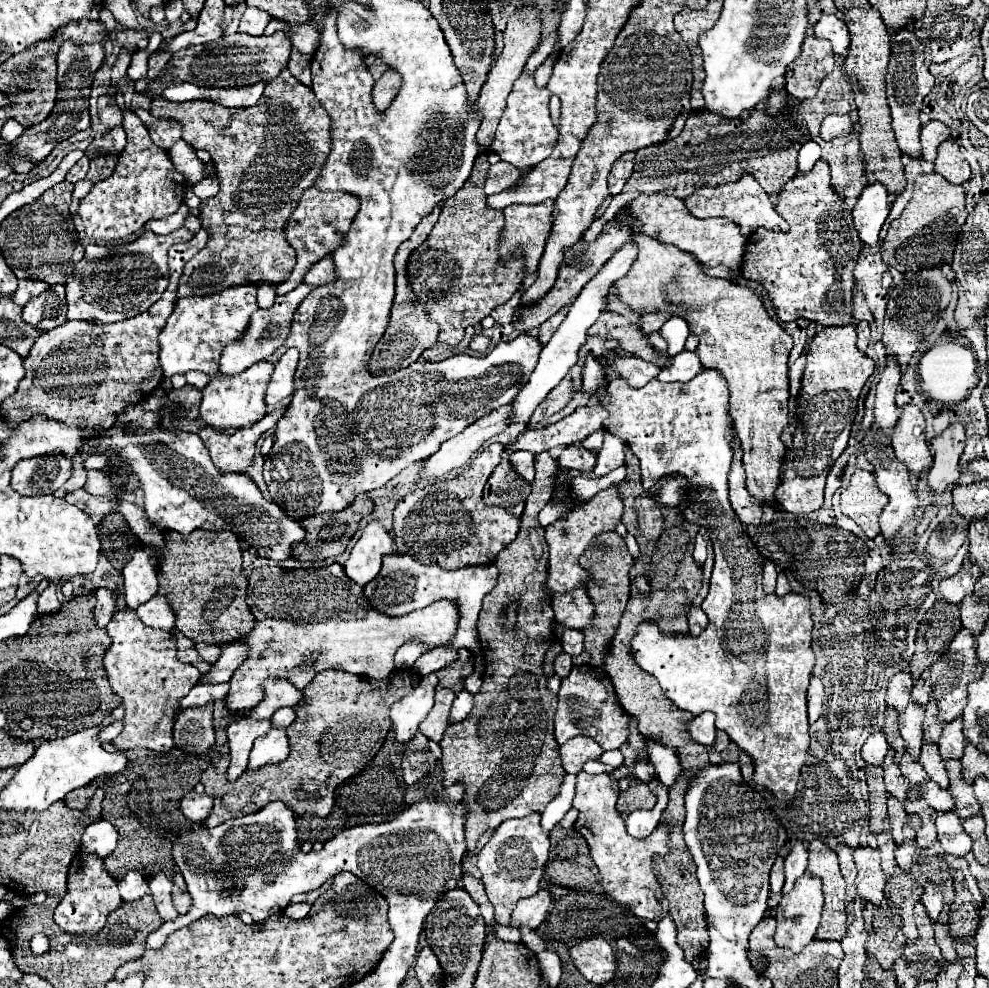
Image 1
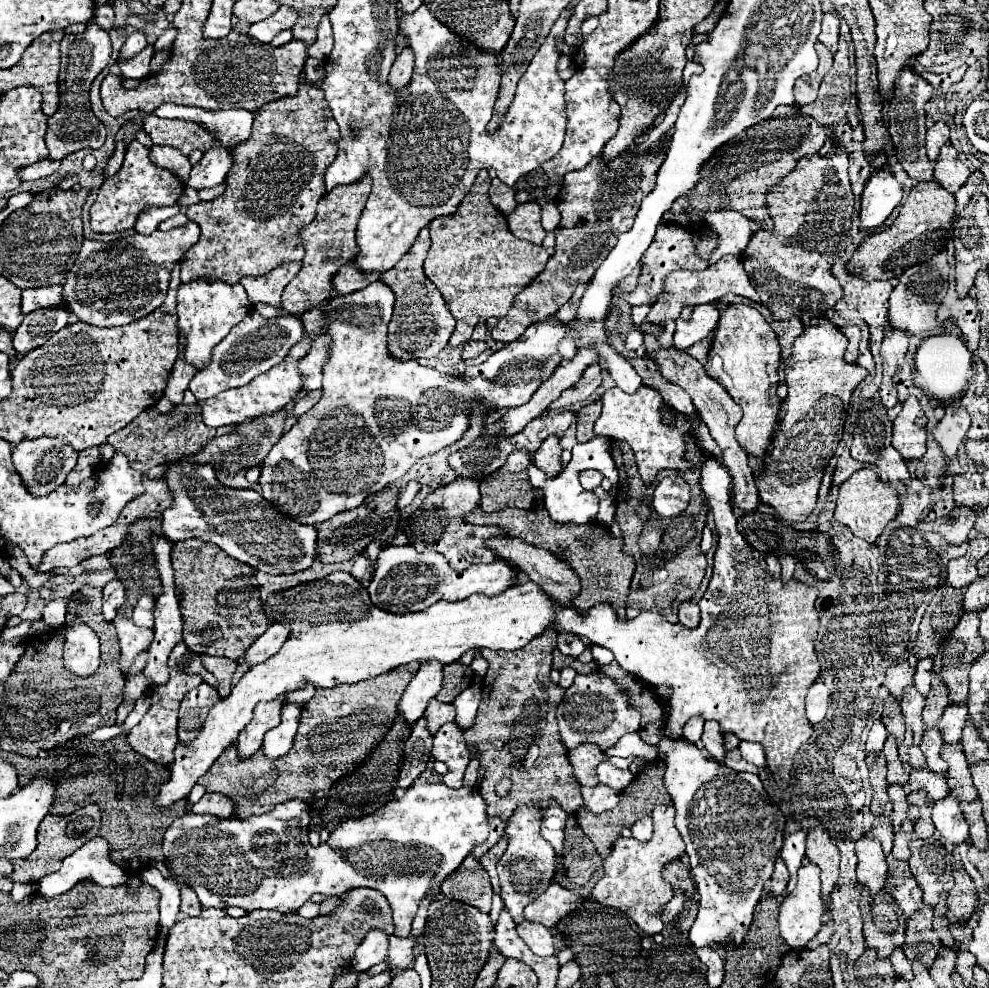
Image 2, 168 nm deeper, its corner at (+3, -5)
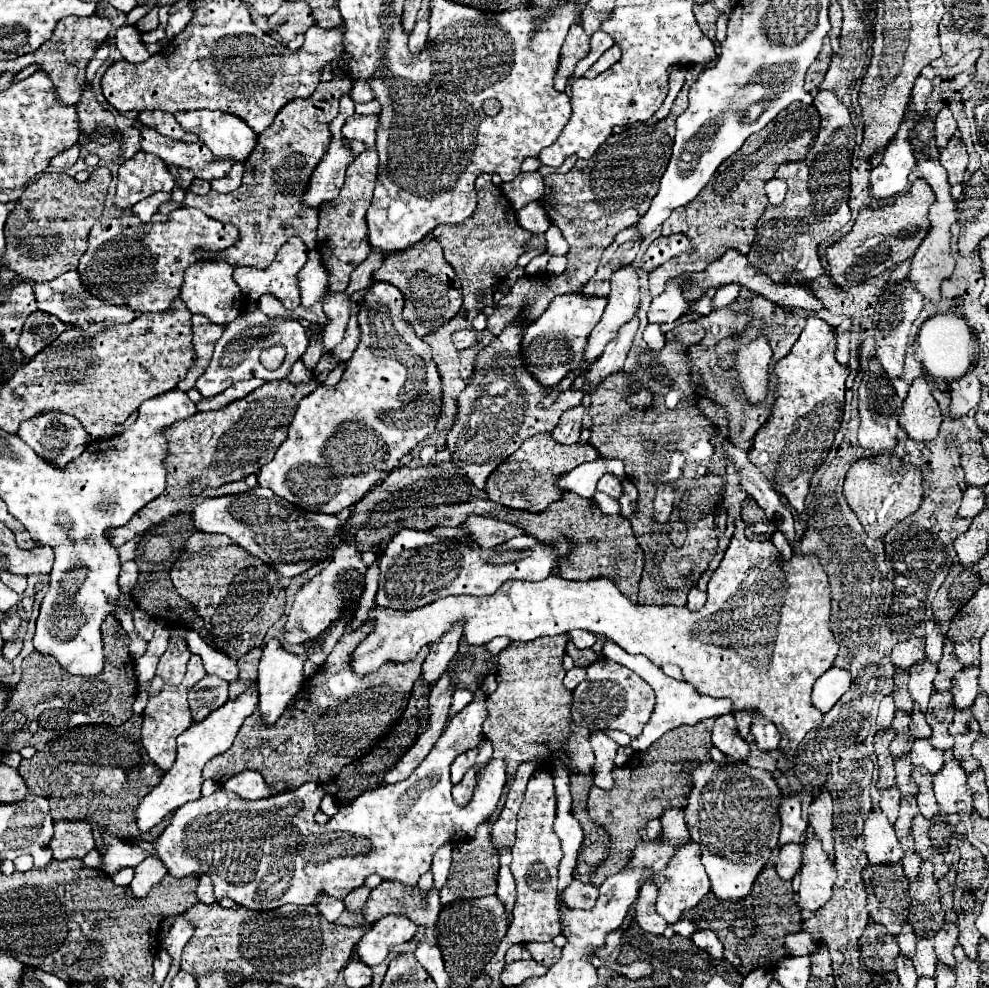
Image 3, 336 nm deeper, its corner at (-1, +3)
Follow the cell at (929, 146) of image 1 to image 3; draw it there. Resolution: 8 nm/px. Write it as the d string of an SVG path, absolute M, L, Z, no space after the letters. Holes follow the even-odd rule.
M947 106L941 108L941 112L935 118L935 138L937 138L937 148L939 150L943 150L947 146L947 142L955 134L955 130L957 130L957 124L955 124L955 118L953 118L951 110Z

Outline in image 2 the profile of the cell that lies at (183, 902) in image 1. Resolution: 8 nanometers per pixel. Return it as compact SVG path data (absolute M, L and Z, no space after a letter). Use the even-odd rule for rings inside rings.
M189 886L181 888L181 912L189 914L189 916L199 916L201 914L199 898L197 898L197 894Z

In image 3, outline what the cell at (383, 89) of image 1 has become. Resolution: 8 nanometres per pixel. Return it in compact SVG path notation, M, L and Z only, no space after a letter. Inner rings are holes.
M423 18L423 20L419 20L415 24L415 28L409 34L409 50L411 50L411 54L417 56L425 48L427 32L429 32L429 22L427 22L427 18Z

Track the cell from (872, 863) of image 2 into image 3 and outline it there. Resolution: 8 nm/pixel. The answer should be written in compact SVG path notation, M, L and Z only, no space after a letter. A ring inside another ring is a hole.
M869 814L863 826L863 840L871 864L897 864L903 858L895 830L885 814Z

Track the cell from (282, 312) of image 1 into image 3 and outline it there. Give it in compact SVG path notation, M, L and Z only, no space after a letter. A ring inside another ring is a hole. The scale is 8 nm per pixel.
M255 306L253 310L247 310L243 312L239 318L235 318L229 326L225 326L225 332L223 336L219 338L219 342L215 342L215 352L213 352L213 358L207 366L207 370L199 376L197 380L197 390L207 398L207 396L215 396L215 394L221 394L223 390L227 390L233 382L239 382L239 380L249 380L249 378L263 378L263 380L283 380L289 370L291 370L291 364L295 360L299 360L305 352L309 344L309 338L307 338L307 332L305 328L299 324L299 320L289 320L289 318L271 318L267 314L261 312L259 306ZM275 344L281 344L285 346L287 354L285 354L285 360L283 364L277 368L277 370L267 370L259 356L265 348L269 346L275 346Z

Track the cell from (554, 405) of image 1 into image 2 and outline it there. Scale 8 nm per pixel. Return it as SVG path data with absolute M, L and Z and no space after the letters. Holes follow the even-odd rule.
M591 364L591 366L585 370L583 378L581 378L575 386L567 388L567 390L551 404L551 410L565 410L567 404L575 404L575 402L585 400L587 396L591 396L591 394L599 388L599 384L601 384L601 366L599 366L599 364Z

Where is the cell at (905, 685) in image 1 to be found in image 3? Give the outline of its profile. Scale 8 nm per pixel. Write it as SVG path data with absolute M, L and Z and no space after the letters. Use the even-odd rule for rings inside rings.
M909 638L909 640L905 640L893 648L891 662L899 670L909 670L915 662L919 662L925 656L923 646L925 646L923 638Z

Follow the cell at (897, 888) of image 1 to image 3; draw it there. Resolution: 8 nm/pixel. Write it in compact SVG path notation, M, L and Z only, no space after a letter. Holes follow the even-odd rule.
M901 862L887 868L887 866L865 866L863 870L863 880L865 880L865 888L867 888L867 910L869 910L869 916L873 922L879 922L887 928L889 934L897 936L899 930L901 930L901 924L907 922L907 914L909 912L915 912L917 908L929 908L929 910L941 910L939 908L939 894L937 894L937 888L931 884L929 890L923 886L923 882L917 882L921 878L921 874L929 874L933 876L933 866L929 866L931 870L925 872L925 864L921 864L919 868L919 874L915 880L909 880L905 874L903 874L903 866Z

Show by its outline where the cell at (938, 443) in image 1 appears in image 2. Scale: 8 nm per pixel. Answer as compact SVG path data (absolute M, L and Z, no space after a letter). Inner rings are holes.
M949 404L945 408L945 418L933 428L933 436L939 442L941 450L945 450L947 460L957 454L959 444L965 440L965 434L971 426L971 416L959 404Z

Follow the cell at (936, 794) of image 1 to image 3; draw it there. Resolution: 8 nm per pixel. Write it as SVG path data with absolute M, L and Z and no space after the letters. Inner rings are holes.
M915 740L911 752L909 752L911 764L913 766L923 766L927 768L931 774L937 774L943 768L943 752L935 750L927 740Z

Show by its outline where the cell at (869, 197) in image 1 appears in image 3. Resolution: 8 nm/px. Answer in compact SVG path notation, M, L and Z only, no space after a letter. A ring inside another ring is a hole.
M897 140L885 148L885 158L871 170L871 198L887 200L903 192L909 184L909 172L915 166L913 148L907 140Z

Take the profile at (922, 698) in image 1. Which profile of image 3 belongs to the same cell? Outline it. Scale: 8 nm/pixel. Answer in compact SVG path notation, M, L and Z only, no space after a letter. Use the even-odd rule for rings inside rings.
M933 630L933 632L927 636L927 640L925 640L925 658L927 658L933 666L937 666L939 660L941 660L943 640L945 640L945 638L941 636L939 630Z

